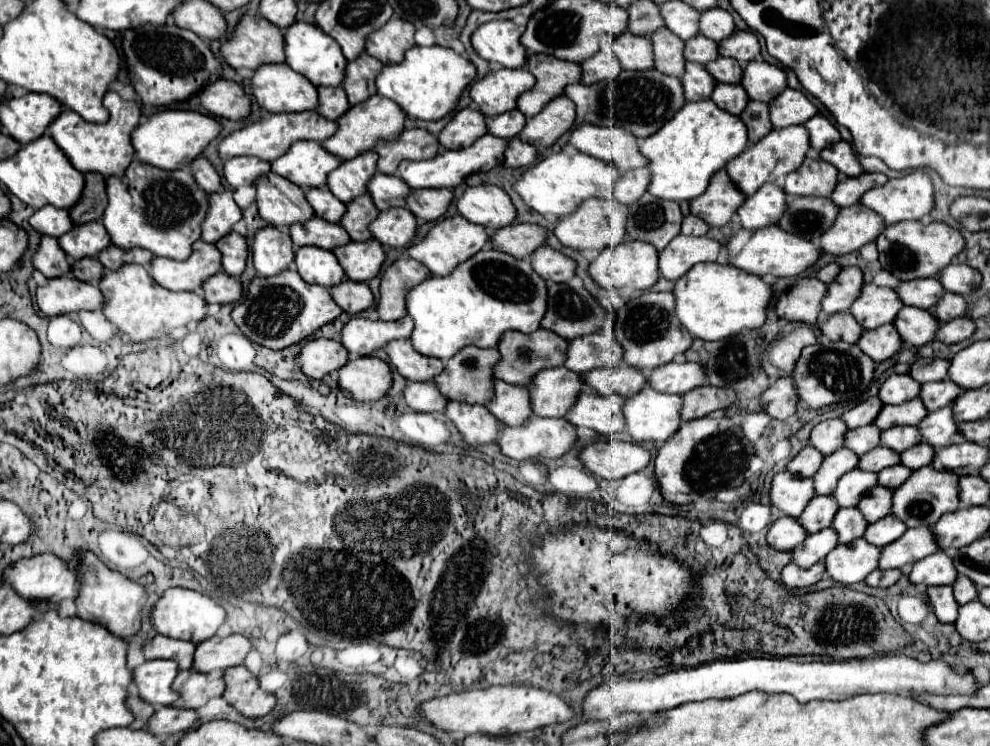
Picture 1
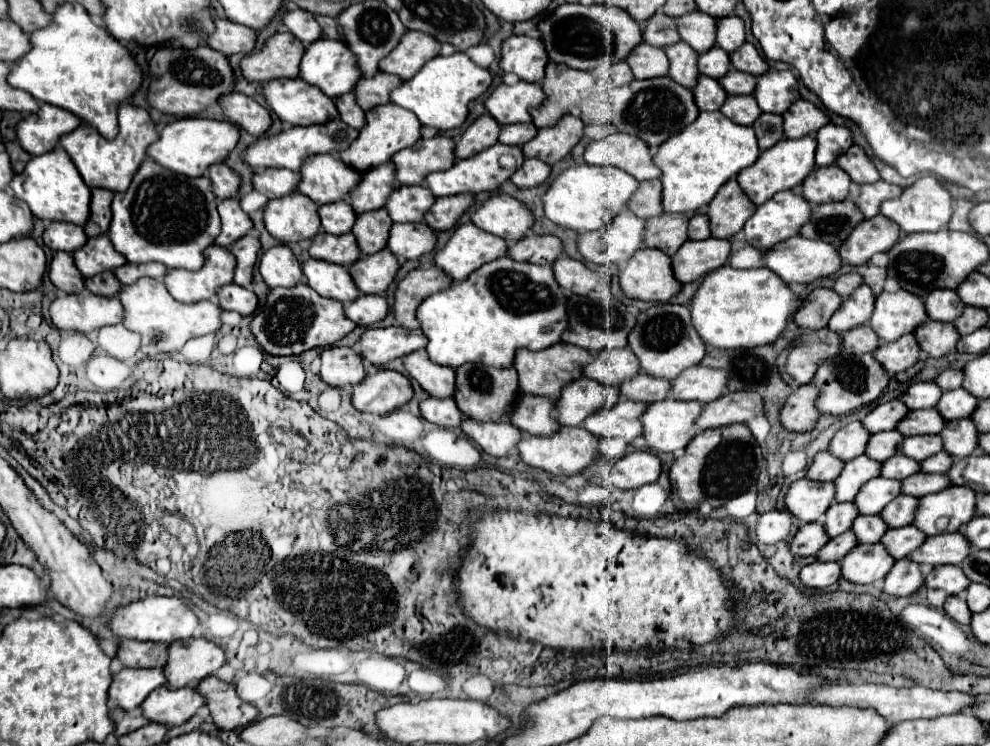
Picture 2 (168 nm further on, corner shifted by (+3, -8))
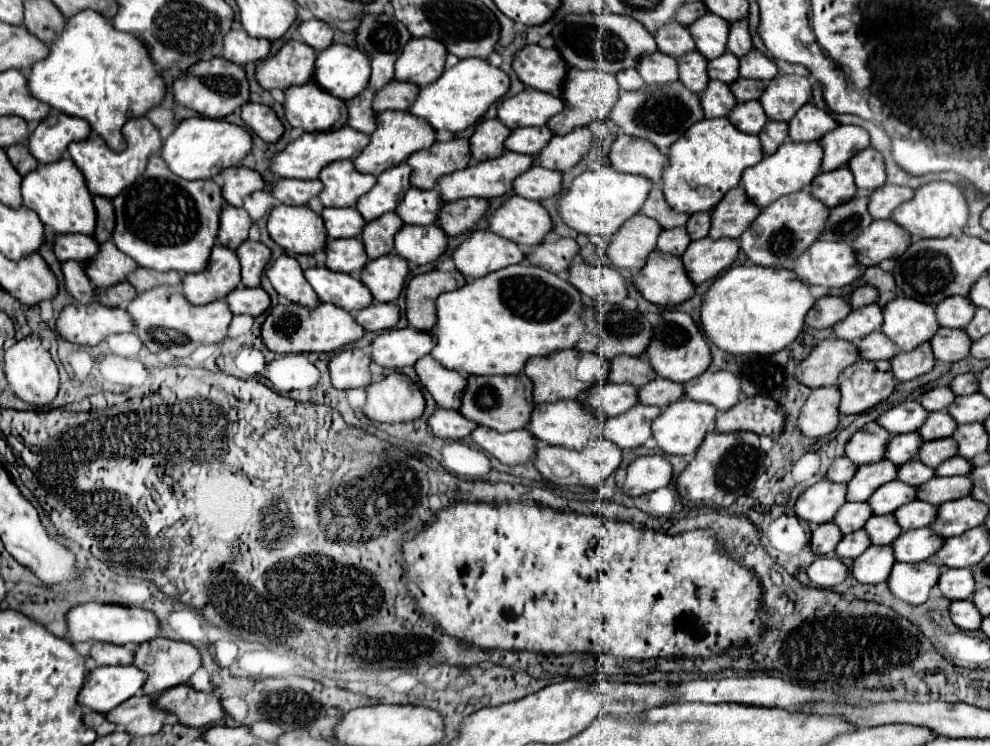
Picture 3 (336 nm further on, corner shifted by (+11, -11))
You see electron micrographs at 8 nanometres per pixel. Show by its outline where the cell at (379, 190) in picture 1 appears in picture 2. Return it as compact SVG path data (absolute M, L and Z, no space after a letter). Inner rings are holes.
M400 186L398 190L392 192L392 196L386 204L386 210L390 212L390 218L394 222L424 222L424 214L426 214L426 210L430 210L434 200L436 200L436 196L426 186Z

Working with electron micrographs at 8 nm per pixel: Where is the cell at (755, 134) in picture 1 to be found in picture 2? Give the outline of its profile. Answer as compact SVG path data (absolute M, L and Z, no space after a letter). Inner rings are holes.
M762 114L758 118L758 122L754 122L754 130L756 130L756 138L760 144L760 150L768 150L772 148L776 142L780 142L784 138L784 126L782 126L782 116L780 114Z

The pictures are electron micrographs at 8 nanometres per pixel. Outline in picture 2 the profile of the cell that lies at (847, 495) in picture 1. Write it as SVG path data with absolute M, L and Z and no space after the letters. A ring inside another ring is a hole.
M880 476L870 480L866 486L862 486L862 492L858 492L858 498L854 500L860 514L880 514L888 502L902 494L900 486L902 482Z

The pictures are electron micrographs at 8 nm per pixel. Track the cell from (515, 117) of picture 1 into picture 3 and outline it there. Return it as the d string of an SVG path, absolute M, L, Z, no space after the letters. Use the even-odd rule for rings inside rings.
M526 127L526 129L514 129L508 139L504 141L504 147L508 151L534 155L538 149L542 149L550 141L550 129L548 127Z

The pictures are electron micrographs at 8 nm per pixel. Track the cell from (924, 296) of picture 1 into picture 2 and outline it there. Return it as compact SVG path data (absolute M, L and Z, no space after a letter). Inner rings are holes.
M932 290L924 296L926 312L936 322L954 322L962 316L966 304L954 290Z

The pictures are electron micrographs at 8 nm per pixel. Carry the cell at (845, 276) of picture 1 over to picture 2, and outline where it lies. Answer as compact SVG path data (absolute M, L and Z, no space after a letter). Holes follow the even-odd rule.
M862 284L858 290L854 290L850 300L842 302L842 310L838 310L838 314L830 318L828 328L834 332L846 332L860 324L866 324L874 312L874 298L876 296L870 286Z

